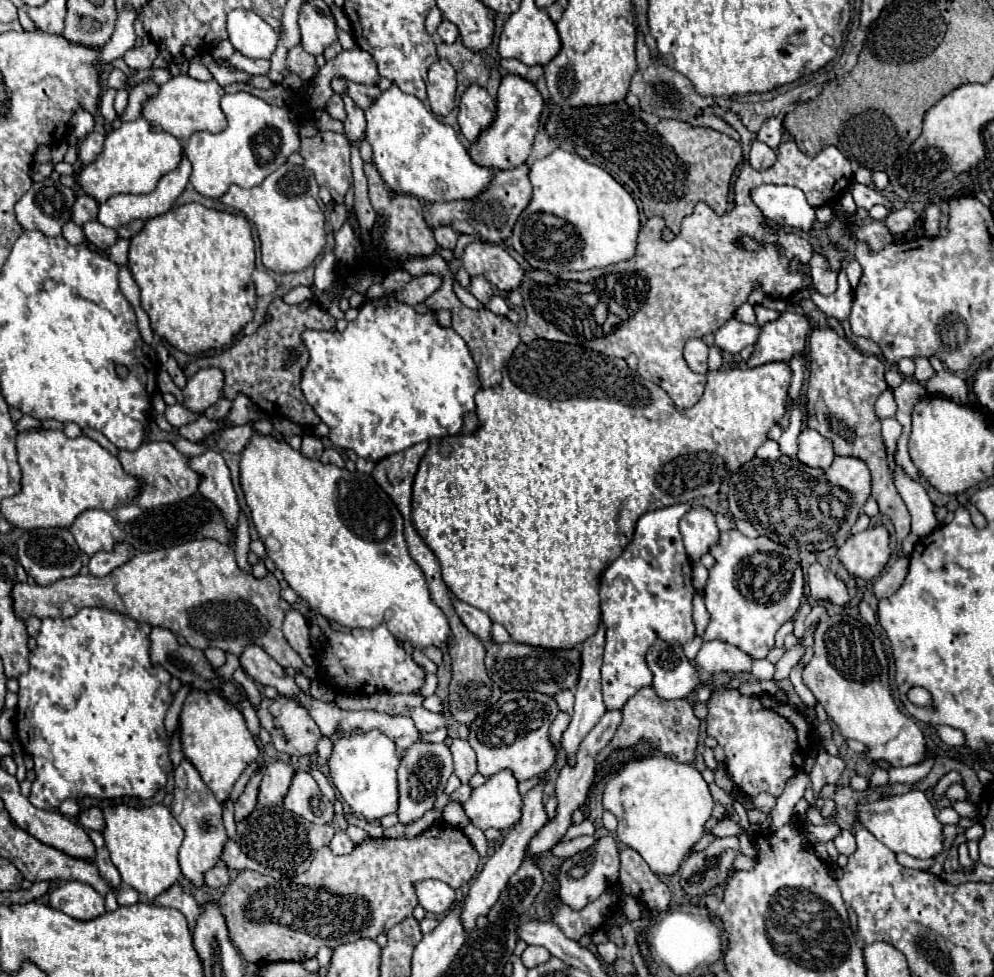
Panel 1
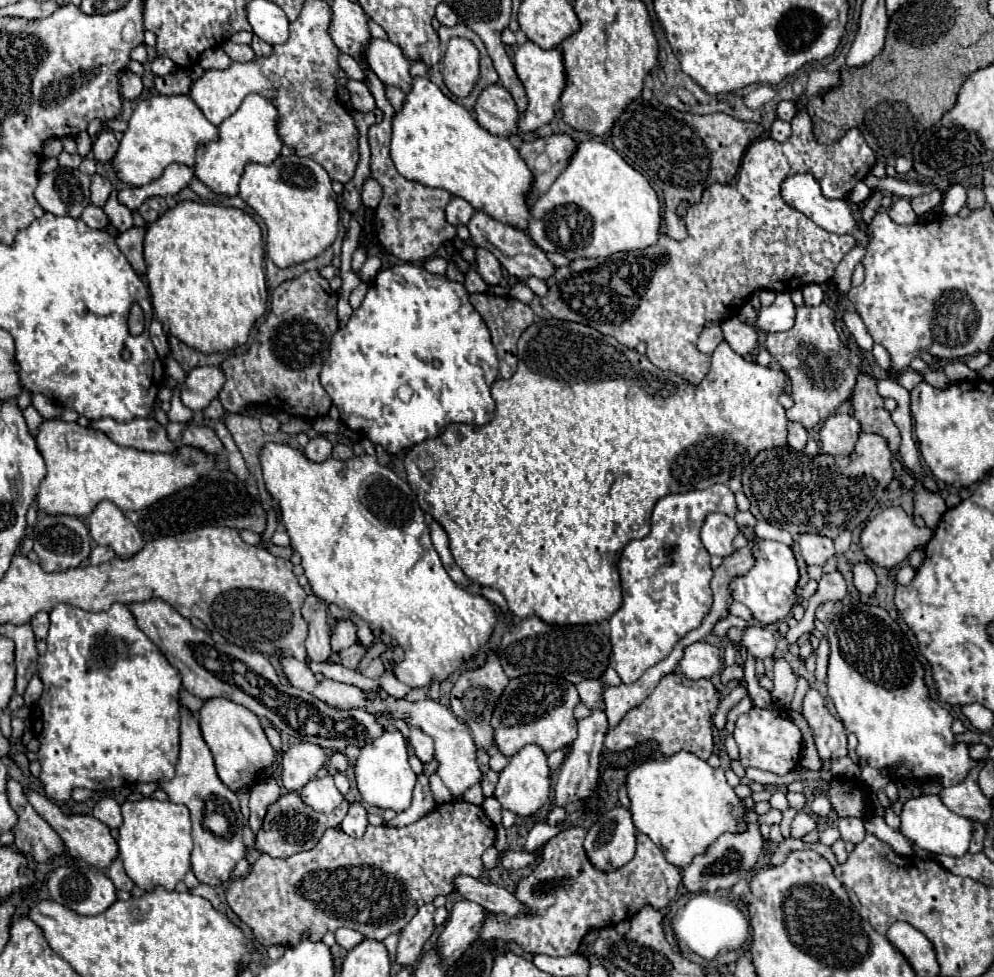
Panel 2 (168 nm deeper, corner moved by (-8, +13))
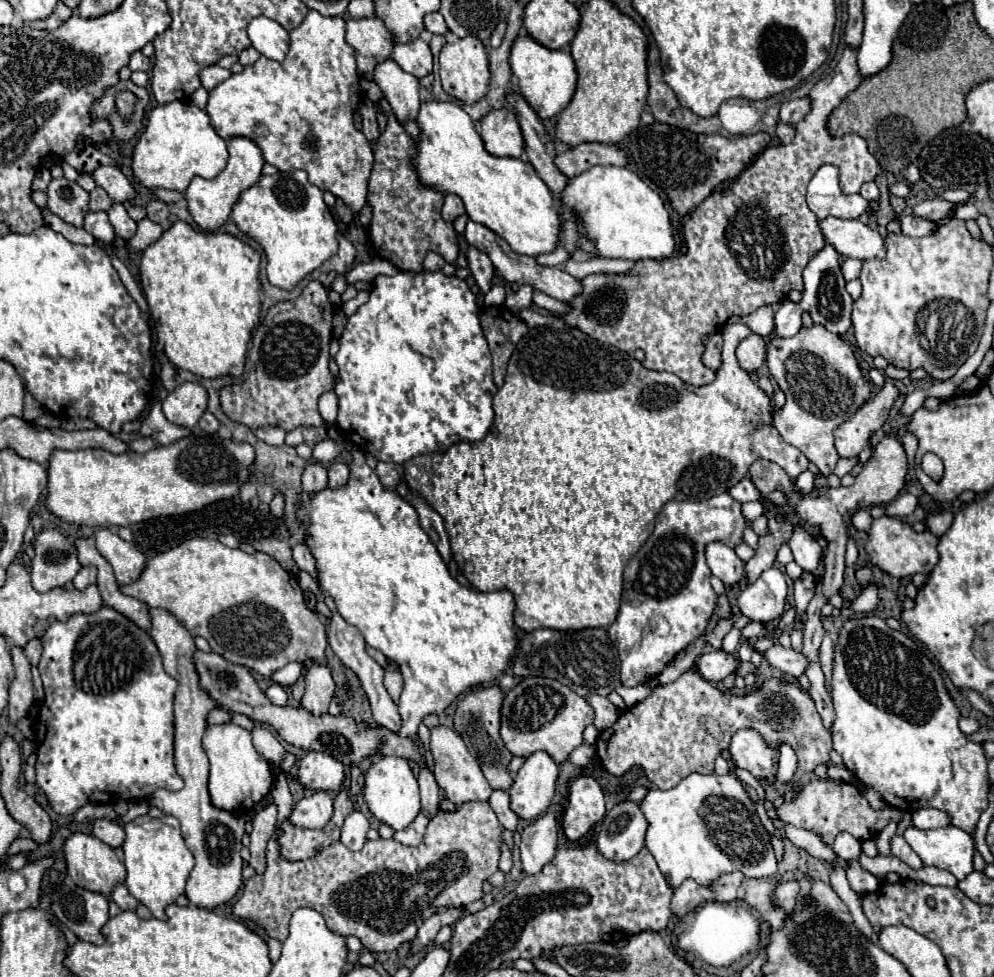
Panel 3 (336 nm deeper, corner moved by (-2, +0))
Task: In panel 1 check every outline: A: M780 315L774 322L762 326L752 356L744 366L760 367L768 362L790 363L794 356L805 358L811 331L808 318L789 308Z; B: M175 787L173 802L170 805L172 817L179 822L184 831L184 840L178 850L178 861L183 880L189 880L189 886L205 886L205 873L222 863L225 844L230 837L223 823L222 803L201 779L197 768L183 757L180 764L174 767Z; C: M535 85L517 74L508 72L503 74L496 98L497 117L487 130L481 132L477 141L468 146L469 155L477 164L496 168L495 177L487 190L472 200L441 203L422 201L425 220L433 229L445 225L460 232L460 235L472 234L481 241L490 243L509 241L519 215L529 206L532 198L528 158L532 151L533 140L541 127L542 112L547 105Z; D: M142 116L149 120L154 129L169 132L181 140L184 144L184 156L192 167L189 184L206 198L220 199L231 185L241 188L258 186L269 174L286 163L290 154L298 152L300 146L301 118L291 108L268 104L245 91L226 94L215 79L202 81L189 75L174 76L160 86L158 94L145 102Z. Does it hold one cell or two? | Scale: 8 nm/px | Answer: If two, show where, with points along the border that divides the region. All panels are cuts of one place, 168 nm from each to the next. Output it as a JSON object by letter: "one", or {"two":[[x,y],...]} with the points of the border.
{"A":"one","B":"one","C":{"two":[[527,161],[514,167],[496,169]]},"D":{"two":[[225,93],[219,101],[226,120],[224,128],[216,133],[196,131],[185,144]]}}

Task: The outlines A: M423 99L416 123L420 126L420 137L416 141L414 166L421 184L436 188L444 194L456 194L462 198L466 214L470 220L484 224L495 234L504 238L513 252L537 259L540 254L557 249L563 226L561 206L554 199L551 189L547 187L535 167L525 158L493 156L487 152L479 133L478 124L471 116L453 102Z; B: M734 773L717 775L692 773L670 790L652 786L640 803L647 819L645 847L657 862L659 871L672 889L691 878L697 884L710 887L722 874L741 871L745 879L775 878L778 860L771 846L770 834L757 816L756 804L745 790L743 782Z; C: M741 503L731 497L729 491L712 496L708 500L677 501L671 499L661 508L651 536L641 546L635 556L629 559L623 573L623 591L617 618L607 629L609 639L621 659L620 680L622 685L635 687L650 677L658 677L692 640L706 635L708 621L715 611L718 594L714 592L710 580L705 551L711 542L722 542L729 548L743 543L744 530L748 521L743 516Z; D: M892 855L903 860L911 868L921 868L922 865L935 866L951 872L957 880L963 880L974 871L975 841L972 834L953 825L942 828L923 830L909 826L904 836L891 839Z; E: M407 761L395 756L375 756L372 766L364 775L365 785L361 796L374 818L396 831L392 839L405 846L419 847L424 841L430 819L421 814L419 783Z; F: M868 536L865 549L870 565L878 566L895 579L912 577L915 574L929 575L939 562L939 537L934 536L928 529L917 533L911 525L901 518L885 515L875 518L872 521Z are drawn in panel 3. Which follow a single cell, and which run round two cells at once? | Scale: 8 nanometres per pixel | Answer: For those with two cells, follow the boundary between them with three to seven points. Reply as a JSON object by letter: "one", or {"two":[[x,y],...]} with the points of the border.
{"A":"one","B":"one","C":"one","D":{"two":[[904,836],[904,840],[916,853],[922,864]]},"E":{"two":[[420,814],[404,828],[396,831]]},"F":"one"}

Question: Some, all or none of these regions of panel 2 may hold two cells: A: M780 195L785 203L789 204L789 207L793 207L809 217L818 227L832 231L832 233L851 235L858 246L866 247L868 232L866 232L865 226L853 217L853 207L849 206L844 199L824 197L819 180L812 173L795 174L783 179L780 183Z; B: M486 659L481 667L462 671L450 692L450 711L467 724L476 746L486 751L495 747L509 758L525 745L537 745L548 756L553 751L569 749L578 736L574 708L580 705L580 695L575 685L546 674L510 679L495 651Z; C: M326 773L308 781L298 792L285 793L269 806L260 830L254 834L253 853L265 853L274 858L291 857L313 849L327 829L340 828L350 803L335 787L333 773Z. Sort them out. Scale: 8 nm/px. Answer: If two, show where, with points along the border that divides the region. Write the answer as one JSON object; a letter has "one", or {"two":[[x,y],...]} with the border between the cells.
{"A":"one","B":{"two":[[510,679],[490,714],[489,723],[492,729],[493,746]]},"C":{"two":[[298,791],[300,798],[315,811],[319,812],[331,812],[344,800]]}}

